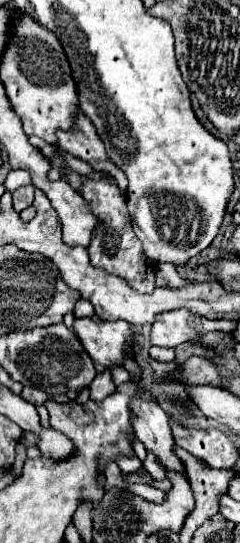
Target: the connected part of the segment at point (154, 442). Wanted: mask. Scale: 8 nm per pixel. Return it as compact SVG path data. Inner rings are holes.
M138 396L132 402L134 430L138 440L146 446L150 454L158 458L164 472L176 472L186 476L184 462L174 454L174 434L170 430L168 414L154 402L142 402Z

